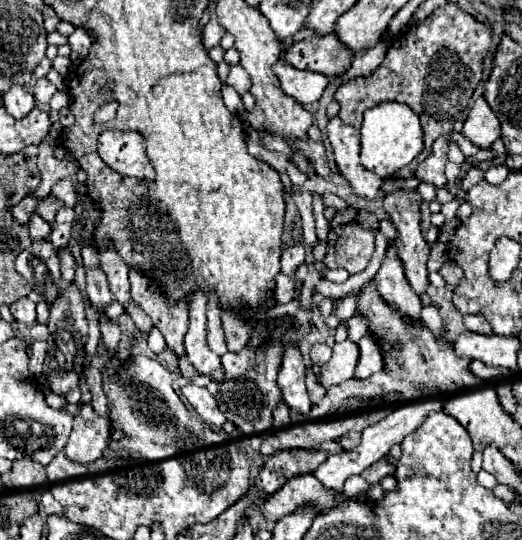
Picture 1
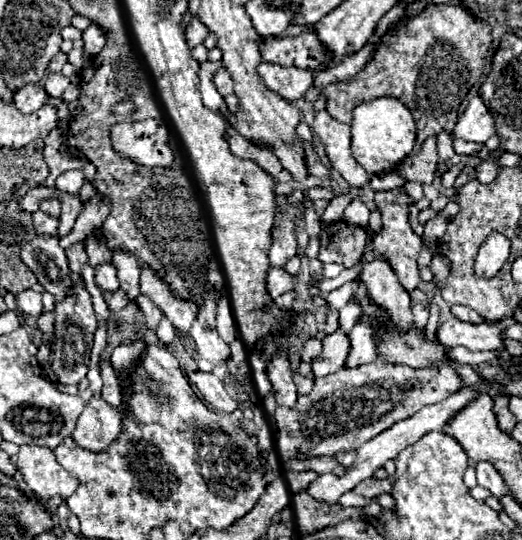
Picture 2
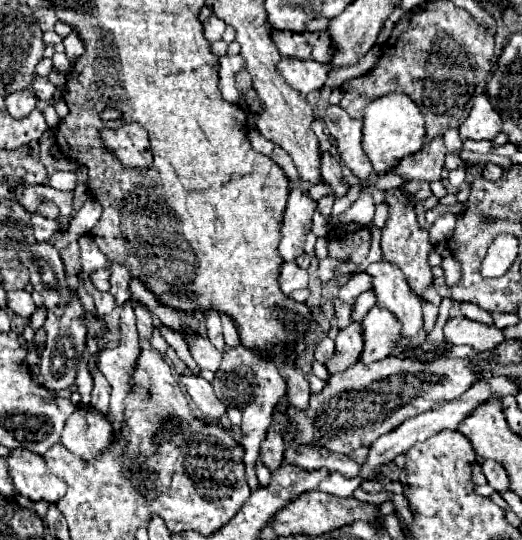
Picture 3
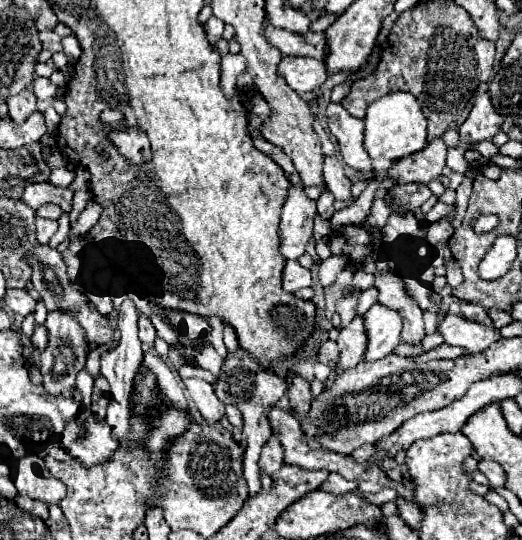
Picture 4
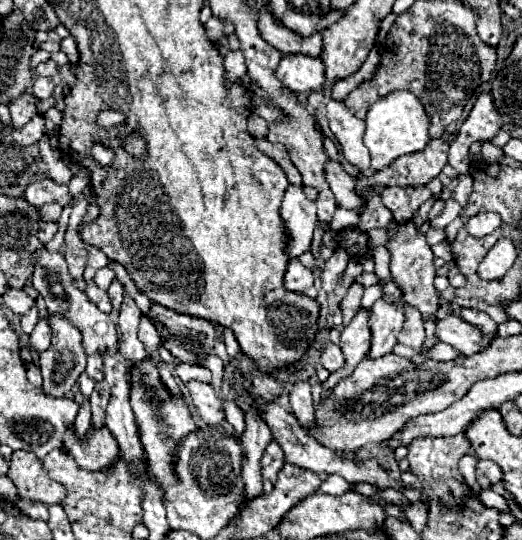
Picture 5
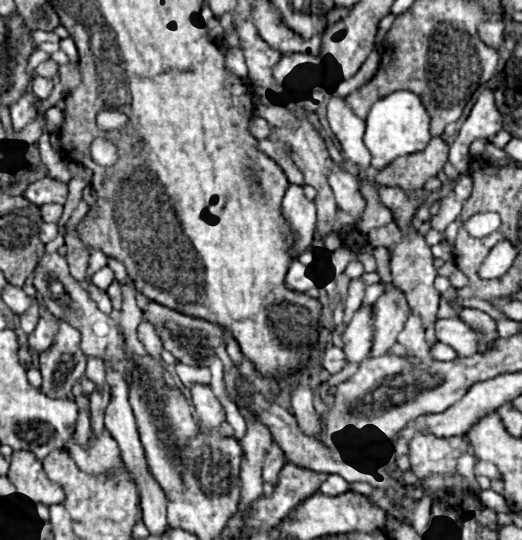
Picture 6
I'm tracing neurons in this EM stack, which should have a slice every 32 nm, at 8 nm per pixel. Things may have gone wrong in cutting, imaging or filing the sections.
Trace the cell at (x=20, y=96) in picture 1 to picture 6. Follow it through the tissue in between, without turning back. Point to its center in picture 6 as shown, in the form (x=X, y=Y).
(x=25, y=112)

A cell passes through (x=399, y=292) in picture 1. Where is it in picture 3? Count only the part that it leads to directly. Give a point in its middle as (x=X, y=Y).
(x=392, y=291)

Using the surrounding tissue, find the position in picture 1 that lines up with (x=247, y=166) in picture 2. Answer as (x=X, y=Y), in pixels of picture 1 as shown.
(x=264, y=168)

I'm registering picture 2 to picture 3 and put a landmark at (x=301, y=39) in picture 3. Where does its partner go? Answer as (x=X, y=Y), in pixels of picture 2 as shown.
(x=285, y=43)

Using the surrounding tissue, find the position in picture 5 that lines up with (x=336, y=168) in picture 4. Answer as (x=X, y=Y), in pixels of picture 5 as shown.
(x=336, y=168)

